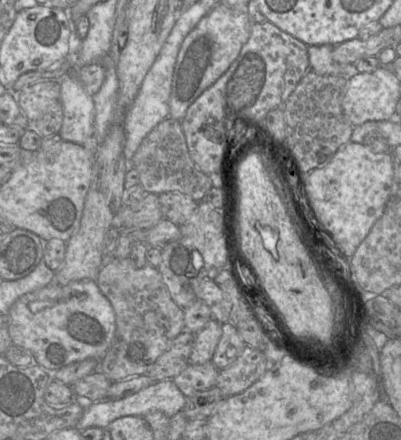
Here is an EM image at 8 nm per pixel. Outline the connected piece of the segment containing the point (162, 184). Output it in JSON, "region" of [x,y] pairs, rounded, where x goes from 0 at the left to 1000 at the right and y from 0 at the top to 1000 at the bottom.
{"region":[[[416,268],[399,277],[354,320],[322,380],[344,389],[349,418],[367,439],[451,436],[486,457],[509,457],[511,443],[531,425],[529,402],[504,391],[481,368],[464,325],[451,275]]]}

